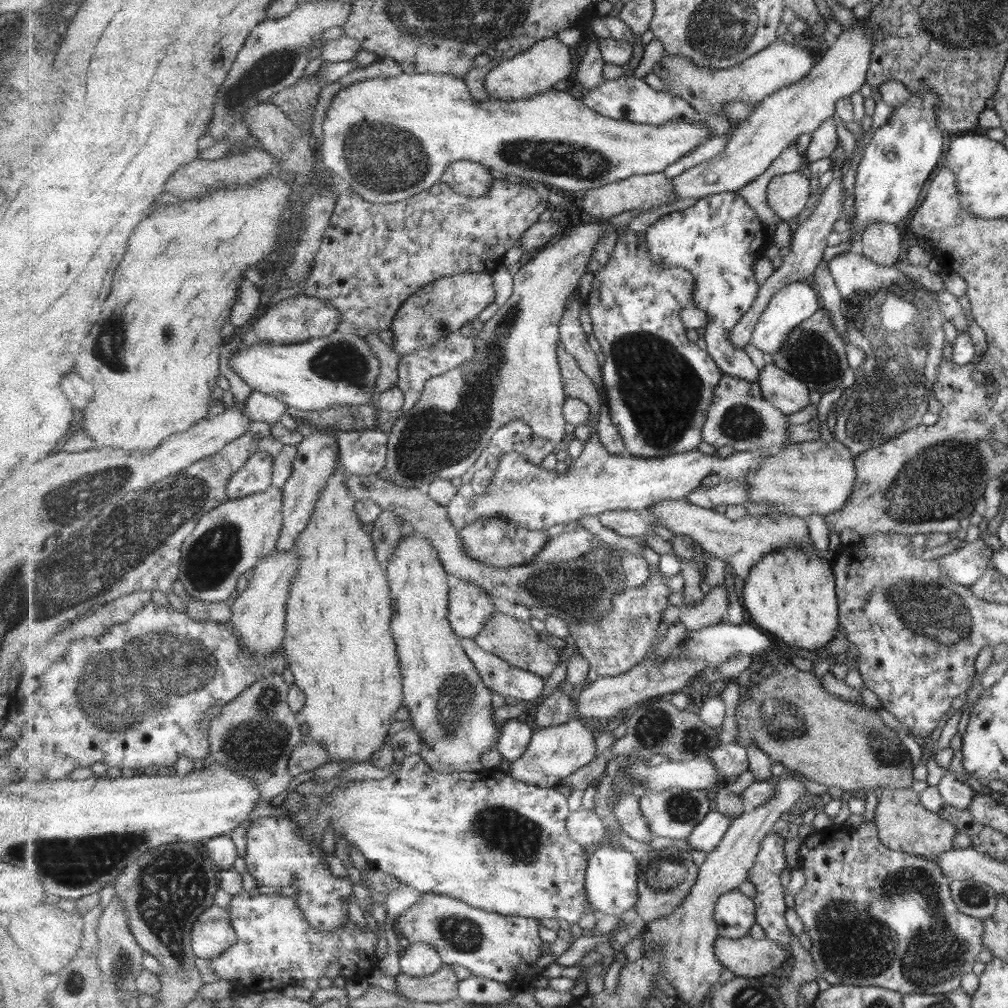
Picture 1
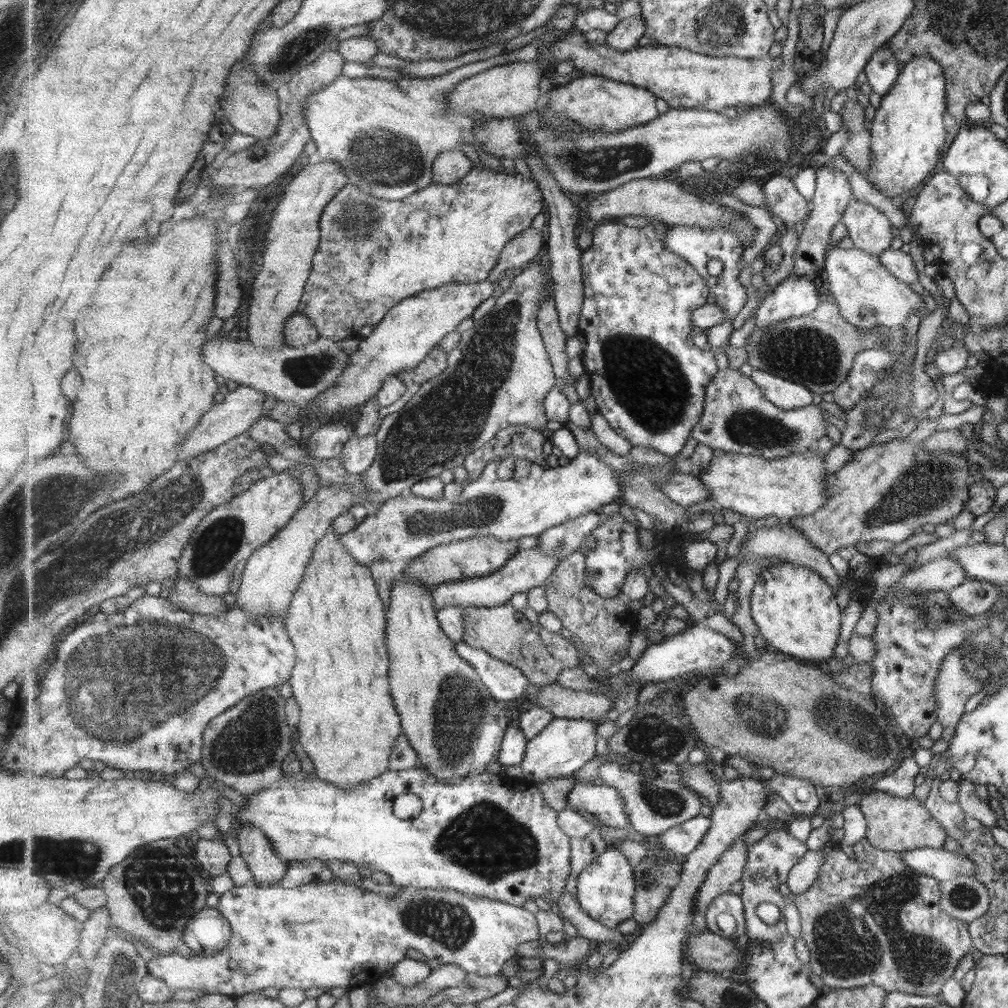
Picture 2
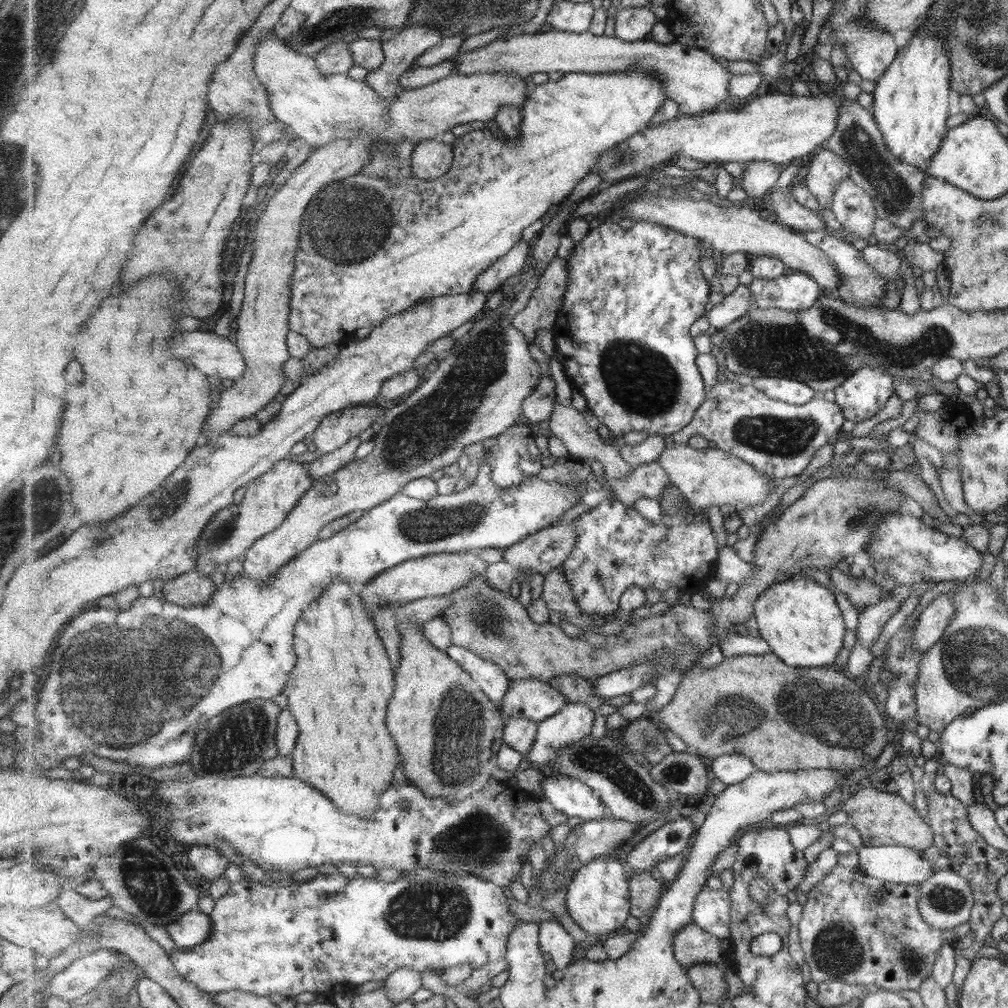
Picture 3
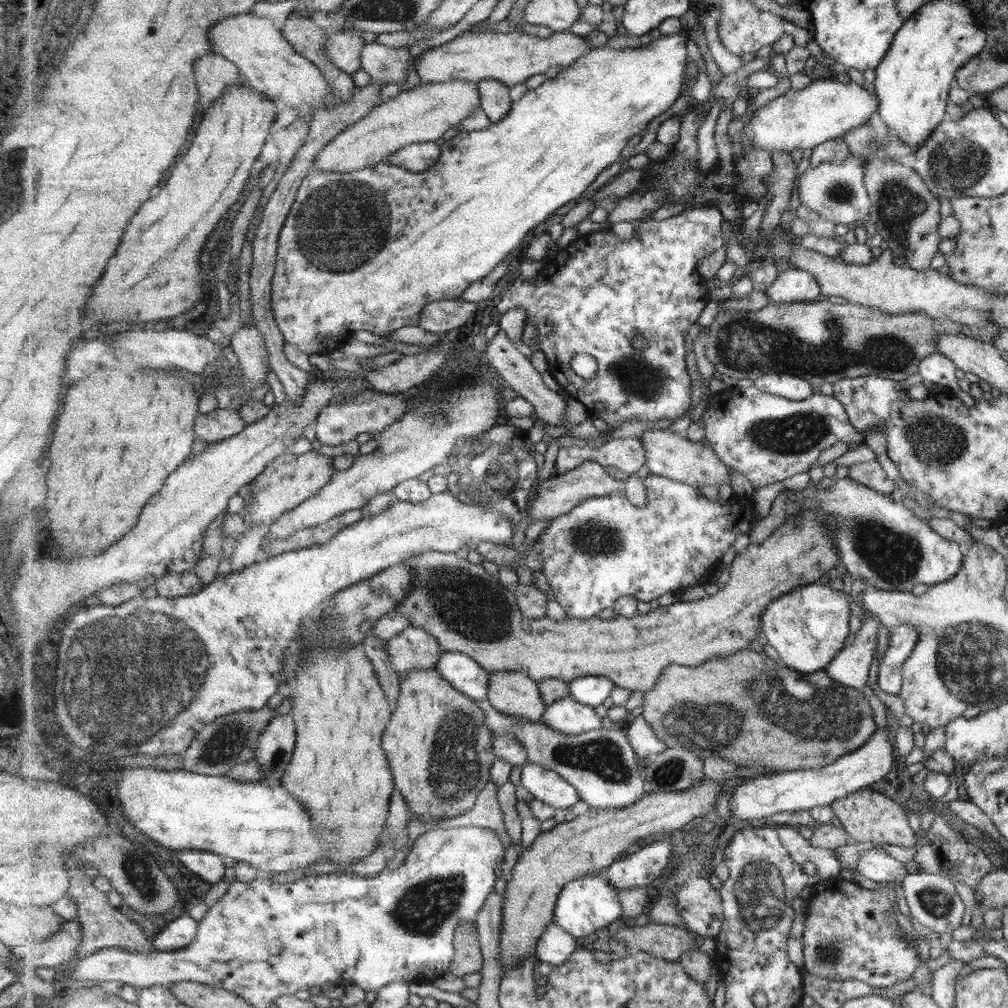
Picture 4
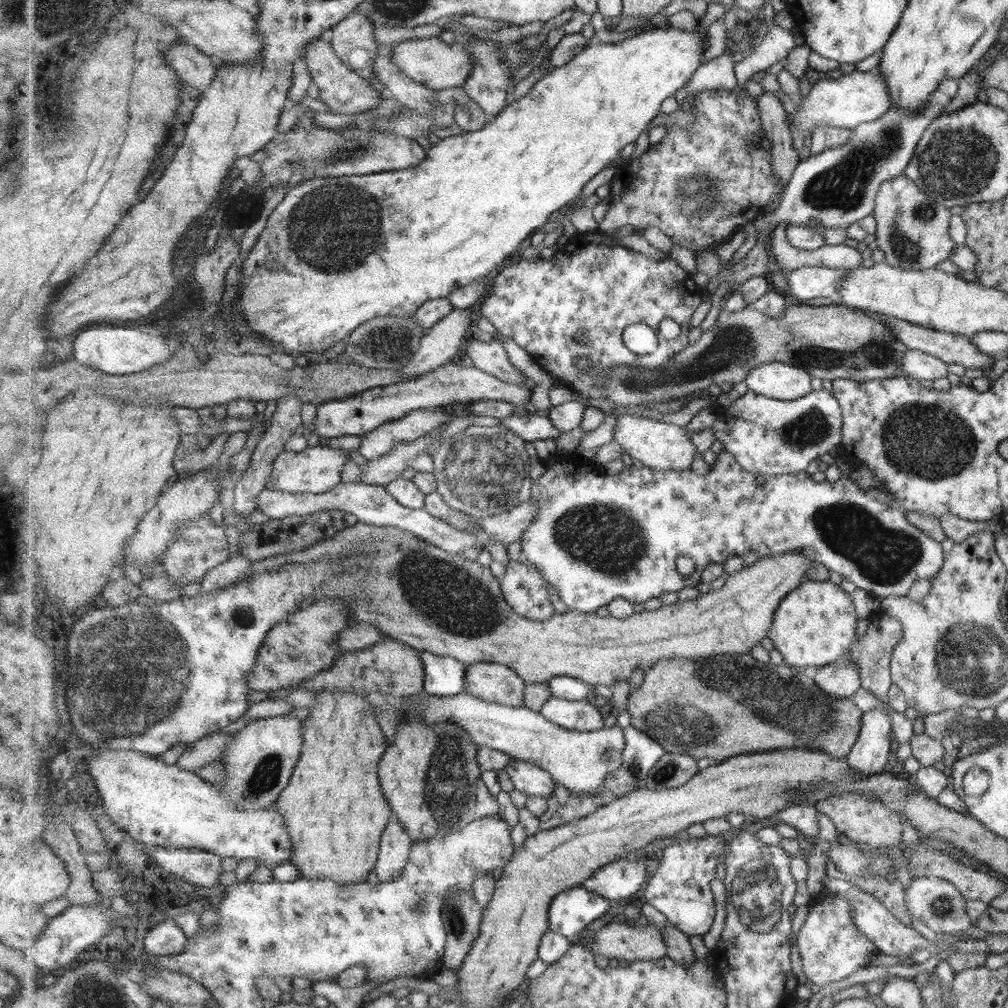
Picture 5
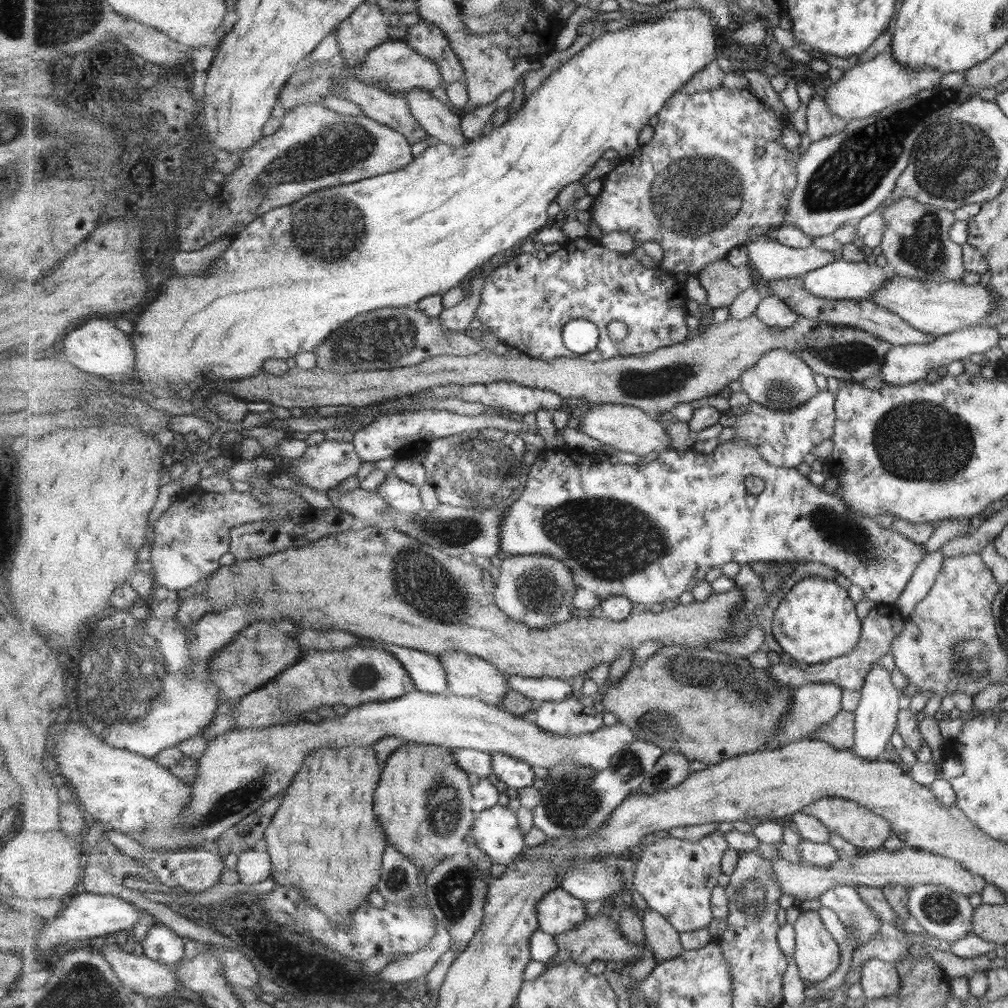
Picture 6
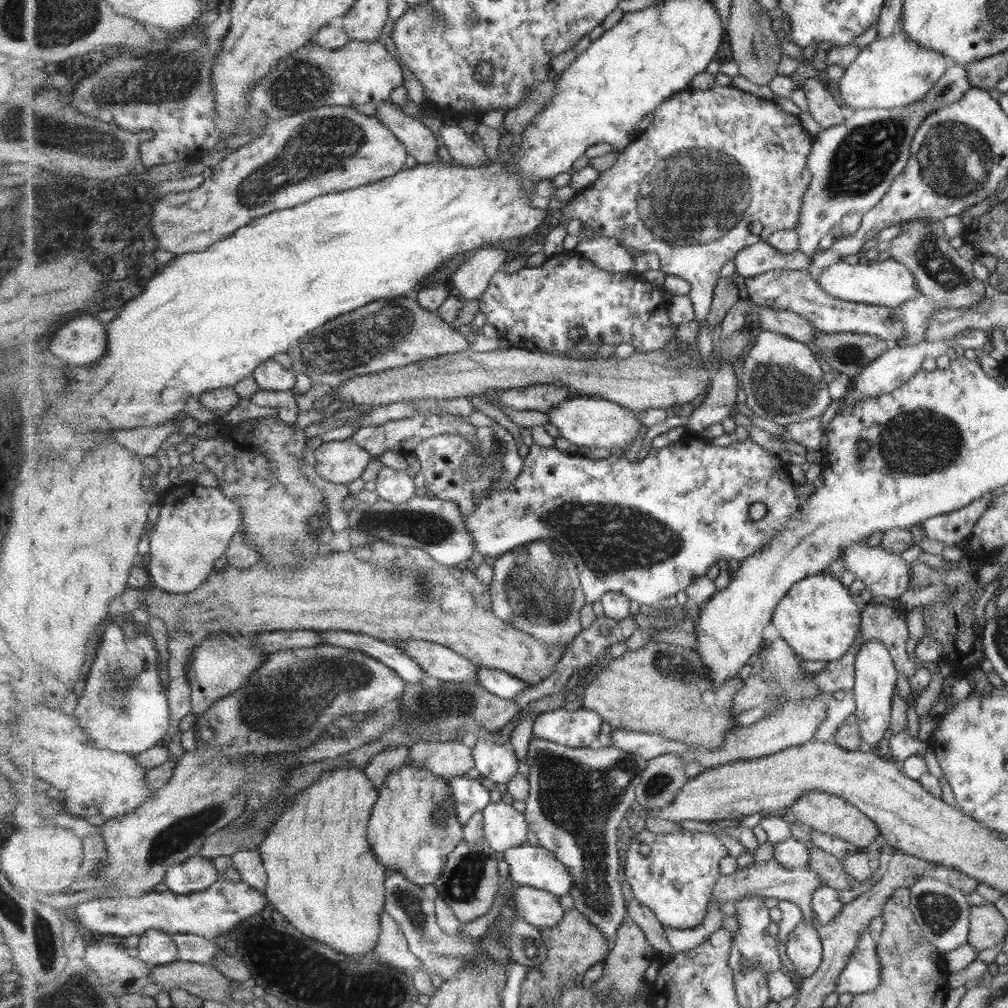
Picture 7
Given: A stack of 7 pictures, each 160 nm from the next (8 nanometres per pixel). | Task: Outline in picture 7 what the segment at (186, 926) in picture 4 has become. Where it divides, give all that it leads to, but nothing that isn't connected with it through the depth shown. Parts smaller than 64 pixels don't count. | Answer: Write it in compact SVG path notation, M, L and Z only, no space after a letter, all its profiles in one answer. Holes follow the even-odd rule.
M159 929L146 930L140 936L138 957L155 966L174 963L178 958L178 945L172 935Z

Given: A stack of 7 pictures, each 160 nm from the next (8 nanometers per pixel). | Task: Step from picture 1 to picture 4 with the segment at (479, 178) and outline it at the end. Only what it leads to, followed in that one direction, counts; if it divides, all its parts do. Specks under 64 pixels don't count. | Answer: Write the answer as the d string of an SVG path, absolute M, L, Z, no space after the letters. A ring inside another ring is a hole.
M433 142L413 143L403 147L386 158L386 162L413 172L427 172L438 163L442 156L442 146Z

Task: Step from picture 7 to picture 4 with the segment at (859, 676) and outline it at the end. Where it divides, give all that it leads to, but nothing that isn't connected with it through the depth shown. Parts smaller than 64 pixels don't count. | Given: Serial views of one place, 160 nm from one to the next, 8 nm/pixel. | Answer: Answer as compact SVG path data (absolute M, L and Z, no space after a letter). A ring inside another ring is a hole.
M878 728L861 747L840 756L831 764L814 769L756 774L740 784L730 796L730 819L750 821L782 812L811 811L815 806L828 806L858 789L869 788L893 766L892 749L887 740L886 733Z

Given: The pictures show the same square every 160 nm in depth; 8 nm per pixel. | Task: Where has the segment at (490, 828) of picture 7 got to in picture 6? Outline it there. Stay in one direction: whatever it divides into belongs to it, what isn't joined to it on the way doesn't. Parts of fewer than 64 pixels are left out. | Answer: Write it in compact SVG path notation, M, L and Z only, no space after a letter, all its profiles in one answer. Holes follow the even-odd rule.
M496 805L478 813L469 835L495 864L511 865L526 848L517 814L505 806Z

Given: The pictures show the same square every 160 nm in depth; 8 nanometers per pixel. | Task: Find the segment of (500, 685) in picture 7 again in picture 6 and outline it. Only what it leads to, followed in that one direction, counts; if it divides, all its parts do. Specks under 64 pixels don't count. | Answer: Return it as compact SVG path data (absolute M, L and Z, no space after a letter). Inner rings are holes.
M507 675L512 690L521 691L538 704L545 701L560 701L573 696L571 681L547 676L545 678L527 678L517 675Z

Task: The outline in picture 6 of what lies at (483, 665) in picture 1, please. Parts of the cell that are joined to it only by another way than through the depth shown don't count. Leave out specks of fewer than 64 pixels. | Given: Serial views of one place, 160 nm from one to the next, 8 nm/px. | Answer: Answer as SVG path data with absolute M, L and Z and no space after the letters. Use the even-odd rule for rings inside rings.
M369 638L361 639L360 646L382 649L395 654L395 657L399 658L399 661L406 666L407 672L413 677L416 688L420 691L449 694L450 685L447 682L447 669L437 655Z

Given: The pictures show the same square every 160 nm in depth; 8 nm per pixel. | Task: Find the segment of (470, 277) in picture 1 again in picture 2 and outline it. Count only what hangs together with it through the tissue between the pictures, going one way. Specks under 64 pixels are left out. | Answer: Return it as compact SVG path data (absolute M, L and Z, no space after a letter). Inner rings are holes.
M489 279L475 284L451 283L419 292L393 307L386 319L375 326L368 337L360 338L358 349L350 356L350 363L338 383L329 388L323 396L307 404L311 412L300 424L309 422L324 414L340 412L344 408L354 408L373 400L381 390L383 383L390 376L398 376L408 368L415 368L425 360L439 342L457 330L457 326L493 296L493 284Z

